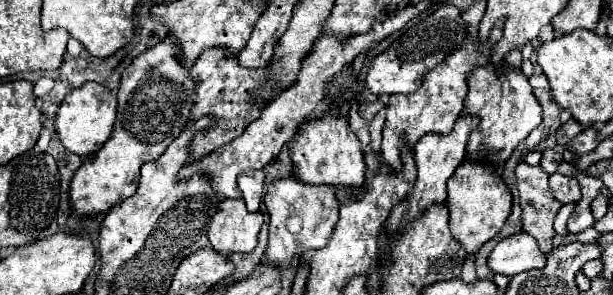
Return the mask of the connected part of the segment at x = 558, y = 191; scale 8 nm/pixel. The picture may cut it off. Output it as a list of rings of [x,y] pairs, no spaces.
[[[560,173],[550,175],[550,189],[552,189],[552,195],[554,195],[556,199],[560,199],[562,205],[580,201],[580,197],[582,197],[578,181],[576,181],[576,179],[570,179],[570,177],[564,177],[564,175],[560,175]]]

